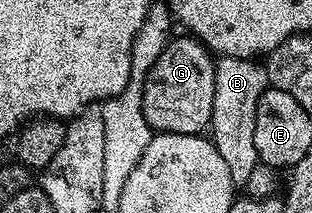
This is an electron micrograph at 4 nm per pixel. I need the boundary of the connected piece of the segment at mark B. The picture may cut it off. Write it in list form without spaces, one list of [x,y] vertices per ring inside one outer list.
[[[225,55],[216,59],[210,138],[222,161],[226,161],[226,169],[230,169],[233,184],[242,185],[247,181],[254,165],[260,162],[258,149],[254,149],[254,121],[258,113],[258,101],[269,86],[268,68],[263,62]]]

